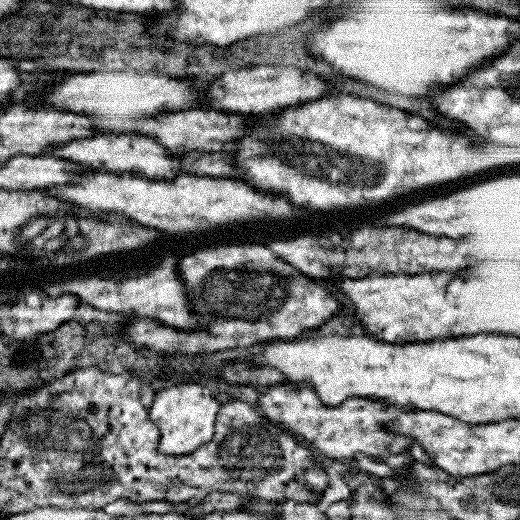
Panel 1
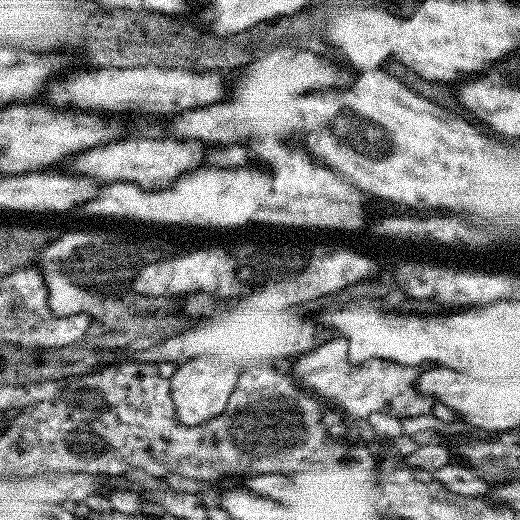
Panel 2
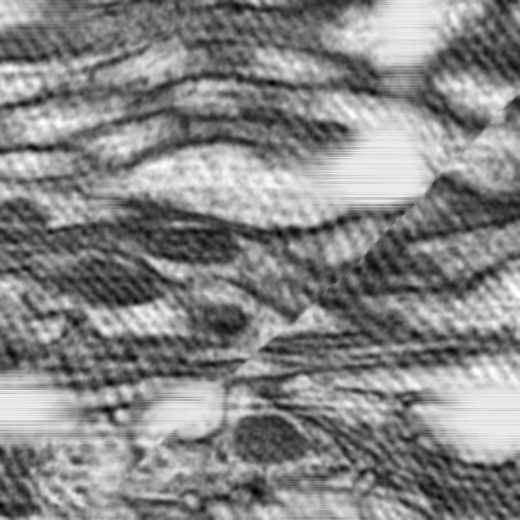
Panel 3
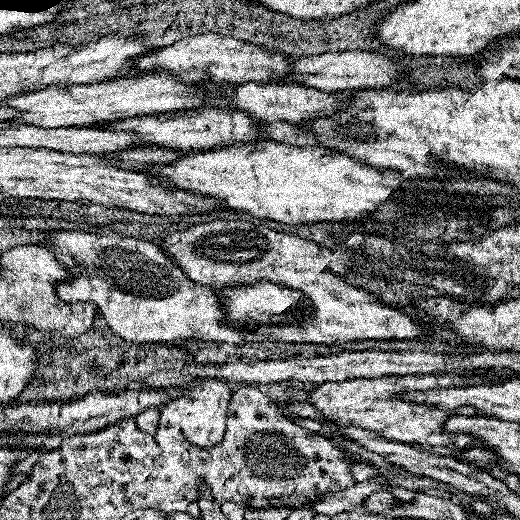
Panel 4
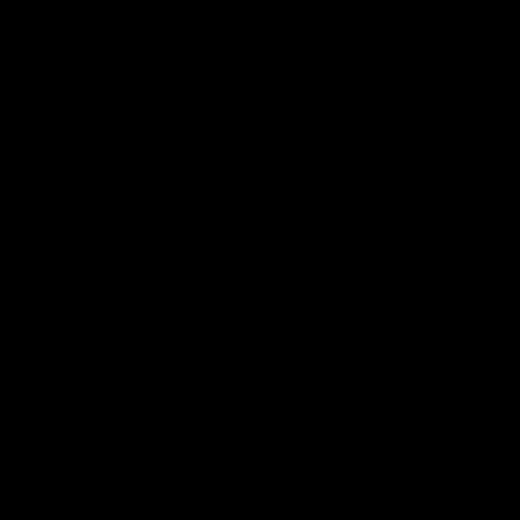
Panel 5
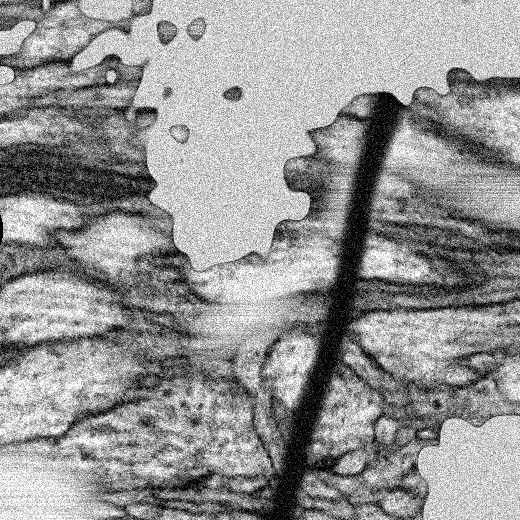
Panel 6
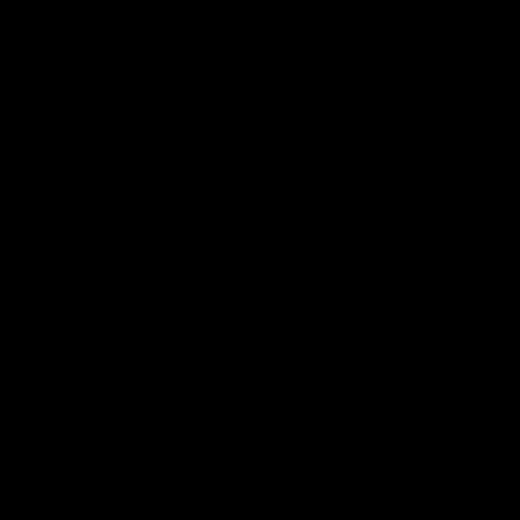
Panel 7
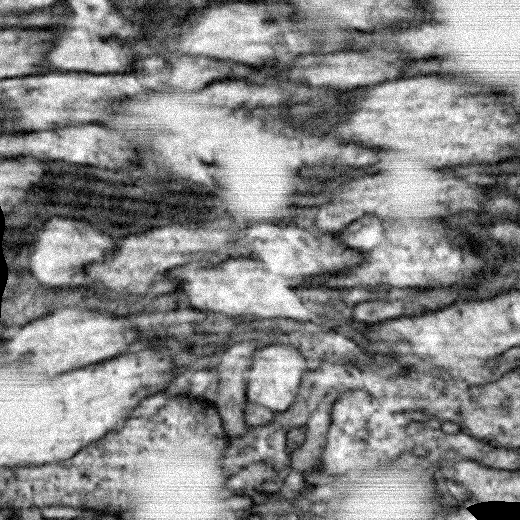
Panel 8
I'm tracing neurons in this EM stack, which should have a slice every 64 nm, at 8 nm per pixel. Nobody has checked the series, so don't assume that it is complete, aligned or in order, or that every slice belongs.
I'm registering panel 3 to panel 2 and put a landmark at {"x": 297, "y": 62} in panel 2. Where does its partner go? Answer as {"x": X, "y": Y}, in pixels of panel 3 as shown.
{"x": 261, "y": 52}

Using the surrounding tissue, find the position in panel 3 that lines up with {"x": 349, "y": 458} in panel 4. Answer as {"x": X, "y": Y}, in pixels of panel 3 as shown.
{"x": 343, "y": 440}

